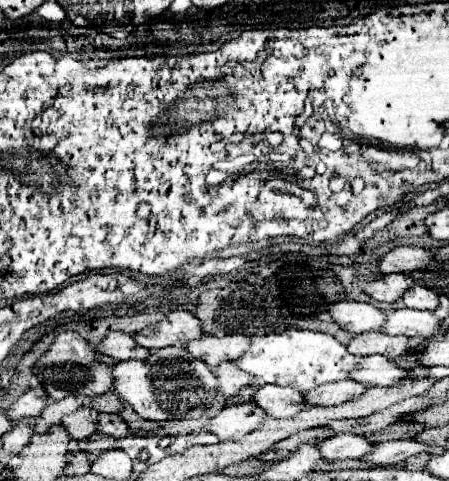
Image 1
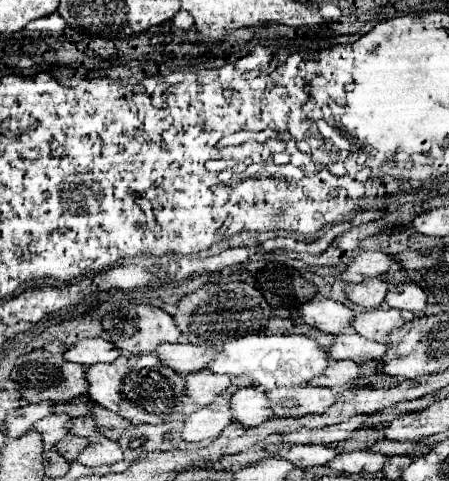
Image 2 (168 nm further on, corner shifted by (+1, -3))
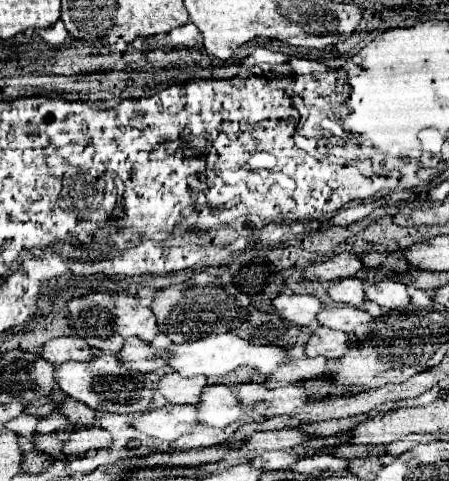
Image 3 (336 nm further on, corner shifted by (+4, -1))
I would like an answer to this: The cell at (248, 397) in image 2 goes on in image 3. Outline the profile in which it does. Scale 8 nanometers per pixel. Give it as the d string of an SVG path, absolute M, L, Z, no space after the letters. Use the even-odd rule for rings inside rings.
M209 385L201 393L201 401L197 403L199 423L207 427L225 427L237 421L243 415L243 407L239 405L235 391L227 385Z

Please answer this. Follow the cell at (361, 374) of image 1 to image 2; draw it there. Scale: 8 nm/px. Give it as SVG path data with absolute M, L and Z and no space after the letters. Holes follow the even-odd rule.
M336 361L328 367L328 371L312 379L312 385L324 385L324 387L352 387L362 379L362 365L354 361Z

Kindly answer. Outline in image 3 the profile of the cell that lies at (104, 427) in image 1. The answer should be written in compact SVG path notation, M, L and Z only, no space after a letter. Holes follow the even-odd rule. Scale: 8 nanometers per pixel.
M53 411L47 417L39 419L39 429L35 429L35 433L57 433L57 431L65 431L67 425L69 425L67 419L61 413Z

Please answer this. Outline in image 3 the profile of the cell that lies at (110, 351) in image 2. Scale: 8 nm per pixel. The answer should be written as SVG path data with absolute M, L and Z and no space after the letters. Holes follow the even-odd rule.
M55 337L39 349L39 357L53 365L59 365L65 361L89 361L93 355L89 351L89 345L79 337Z

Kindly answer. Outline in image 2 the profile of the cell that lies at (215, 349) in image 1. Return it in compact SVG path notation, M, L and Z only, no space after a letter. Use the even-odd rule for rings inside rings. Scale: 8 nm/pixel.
M162 343L156 351L160 361L178 373L192 373L198 369L206 369L206 363L218 355L214 347L192 345L192 343Z

